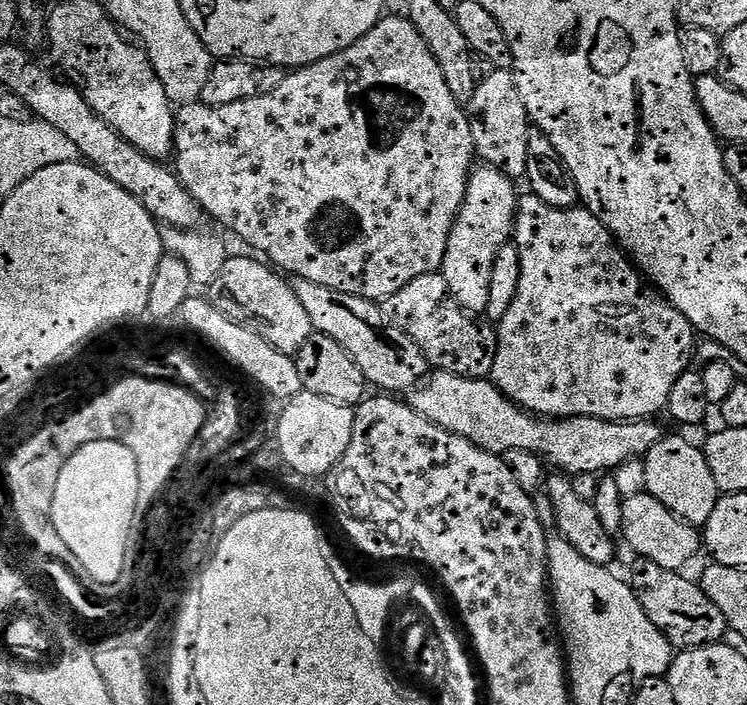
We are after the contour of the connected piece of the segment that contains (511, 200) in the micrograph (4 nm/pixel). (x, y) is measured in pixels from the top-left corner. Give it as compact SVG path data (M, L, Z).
M491 166L477 167L468 179L464 205L452 227L450 242L446 242L442 269L448 292L466 312L484 314L488 311L494 262L514 236L518 191L512 184L515 184L513 177Z

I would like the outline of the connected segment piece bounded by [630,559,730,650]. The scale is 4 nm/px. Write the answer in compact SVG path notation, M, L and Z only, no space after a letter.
M637 559L636 565L632 568L630 583L642 610L646 610L646 618L658 626L658 630L672 643L673 649L683 650L685 648L697 648L707 644L719 644L725 639L724 635L729 635L730 629L726 618L722 618L722 610L710 602L710 598L704 593L703 588L695 579L687 580L680 572L671 572L662 566L658 566L649 560Z

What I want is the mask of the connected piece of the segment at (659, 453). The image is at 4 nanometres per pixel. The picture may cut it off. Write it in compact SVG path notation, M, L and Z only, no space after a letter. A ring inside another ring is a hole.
M665 435L642 459L646 466L644 487L655 500L666 506L666 510L693 526L702 526L710 518L710 514L714 514L714 506L720 501L722 493L718 482L714 482L714 474L710 474L710 462L706 462L703 451L697 445L695 448L690 441L683 440L680 436Z

